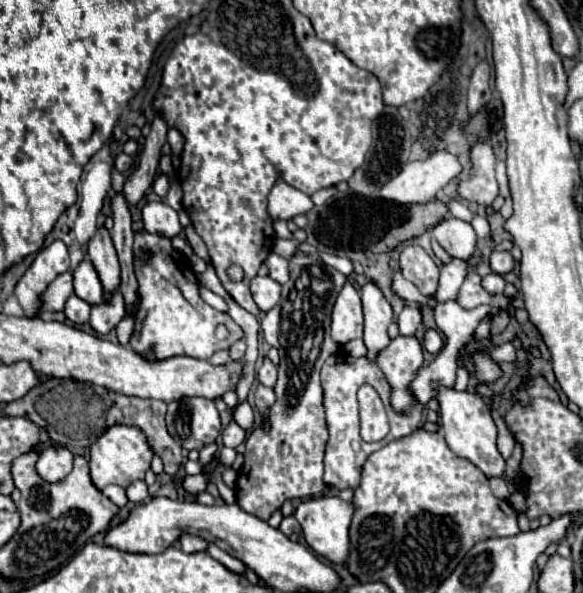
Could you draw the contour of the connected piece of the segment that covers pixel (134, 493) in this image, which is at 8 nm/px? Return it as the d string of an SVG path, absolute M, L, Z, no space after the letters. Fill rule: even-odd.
M133 481L133 483L127 487L127 497L129 497L129 501L133 501L133 503L145 501L145 499L149 497L149 493L147 493L147 483L145 483L145 481Z

